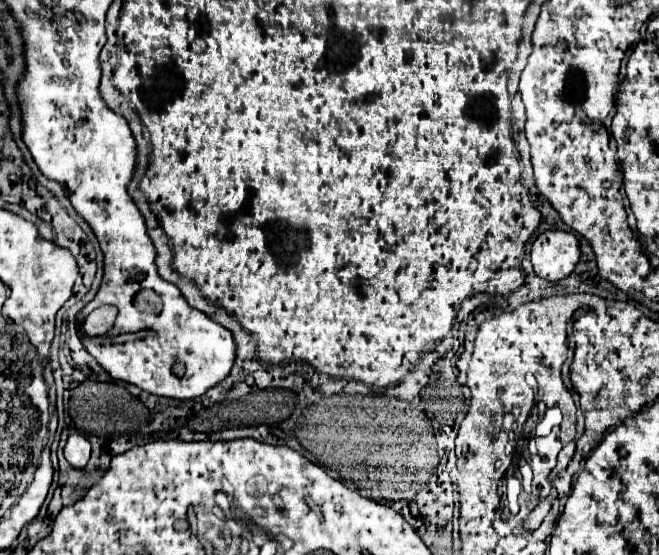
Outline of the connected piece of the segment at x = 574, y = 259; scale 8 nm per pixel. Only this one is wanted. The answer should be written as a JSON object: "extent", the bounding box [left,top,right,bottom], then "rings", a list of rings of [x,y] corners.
{"extent":[532,231,580,281],"rings":[[[544,231],[532,243],[534,273],[548,281],[558,281],[572,273],[578,263],[580,249],[574,233],[568,231]]]}

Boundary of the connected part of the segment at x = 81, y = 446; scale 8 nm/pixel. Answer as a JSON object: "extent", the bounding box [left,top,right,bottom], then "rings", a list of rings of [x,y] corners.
{"extent":[64,433,90,469],"rings":[[[80,433],[70,435],[68,443],[64,447],[64,457],[74,469],[86,467],[88,459],[90,459],[90,443],[88,443],[88,439],[82,437]]]}

